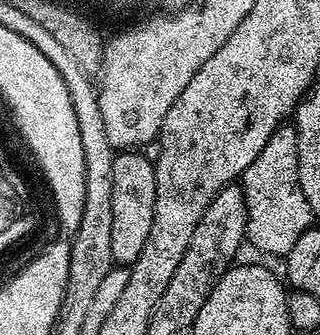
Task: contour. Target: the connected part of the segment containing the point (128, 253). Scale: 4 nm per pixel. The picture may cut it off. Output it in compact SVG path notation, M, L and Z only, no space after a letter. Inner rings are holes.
M118 150L113 157L115 165L114 187L111 189L111 213L107 222L111 225L111 253L114 264L131 265L143 253L143 245L147 245L147 233L151 233L151 221L155 217L155 173L154 160L149 159L140 150Z

